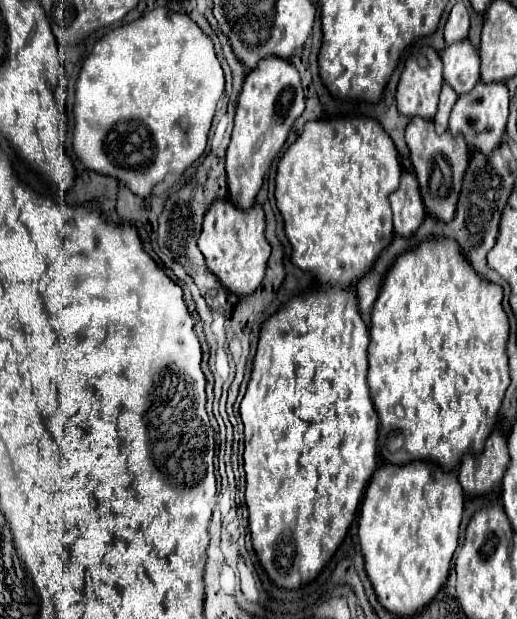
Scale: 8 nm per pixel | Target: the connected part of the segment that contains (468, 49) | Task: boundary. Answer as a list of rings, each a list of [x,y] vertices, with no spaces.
[[[458,42],[442,52],[444,62],[444,82],[454,88],[456,94],[470,92],[480,80],[480,56],[474,46]]]

